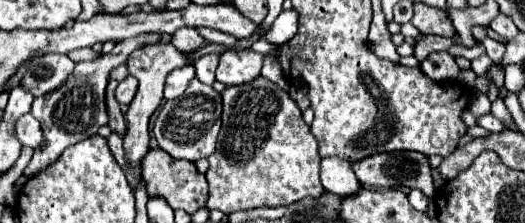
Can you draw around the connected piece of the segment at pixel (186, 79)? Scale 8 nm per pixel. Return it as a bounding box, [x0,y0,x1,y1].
[164,65,194,99]

